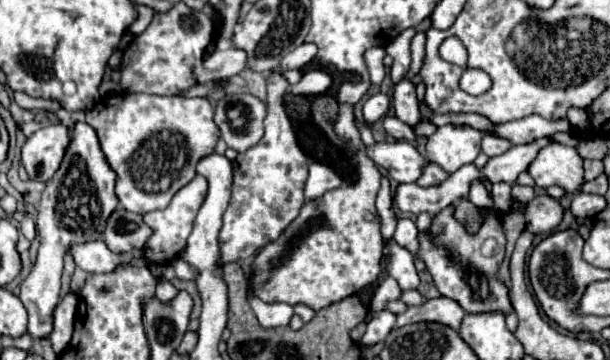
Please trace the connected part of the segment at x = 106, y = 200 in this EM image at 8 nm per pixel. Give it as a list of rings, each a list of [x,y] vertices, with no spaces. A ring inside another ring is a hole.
[[[76,121],[70,129],[70,143],[66,155],[60,163],[60,169],[46,183],[42,201],[38,207],[36,231],[40,237],[38,259],[32,273],[20,285],[20,301],[28,311],[28,329],[26,333],[40,339],[50,337],[54,325],[54,309],[60,301],[60,275],[64,265],[64,255],[72,243],[100,239],[106,227],[108,217],[118,205],[114,193],[116,173],[104,159],[94,127],[84,121]]]

